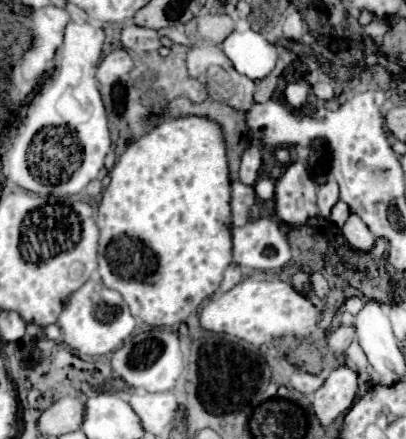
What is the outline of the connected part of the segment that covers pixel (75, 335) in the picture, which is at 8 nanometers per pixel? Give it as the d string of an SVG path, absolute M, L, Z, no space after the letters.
M88 280L70 300L64 304L62 316L58 318L58 326L62 330L64 342L82 352L82 354L108 354L122 346L122 342L134 332L136 318L130 314L130 308L122 300L122 296L102 284L102 280Z

